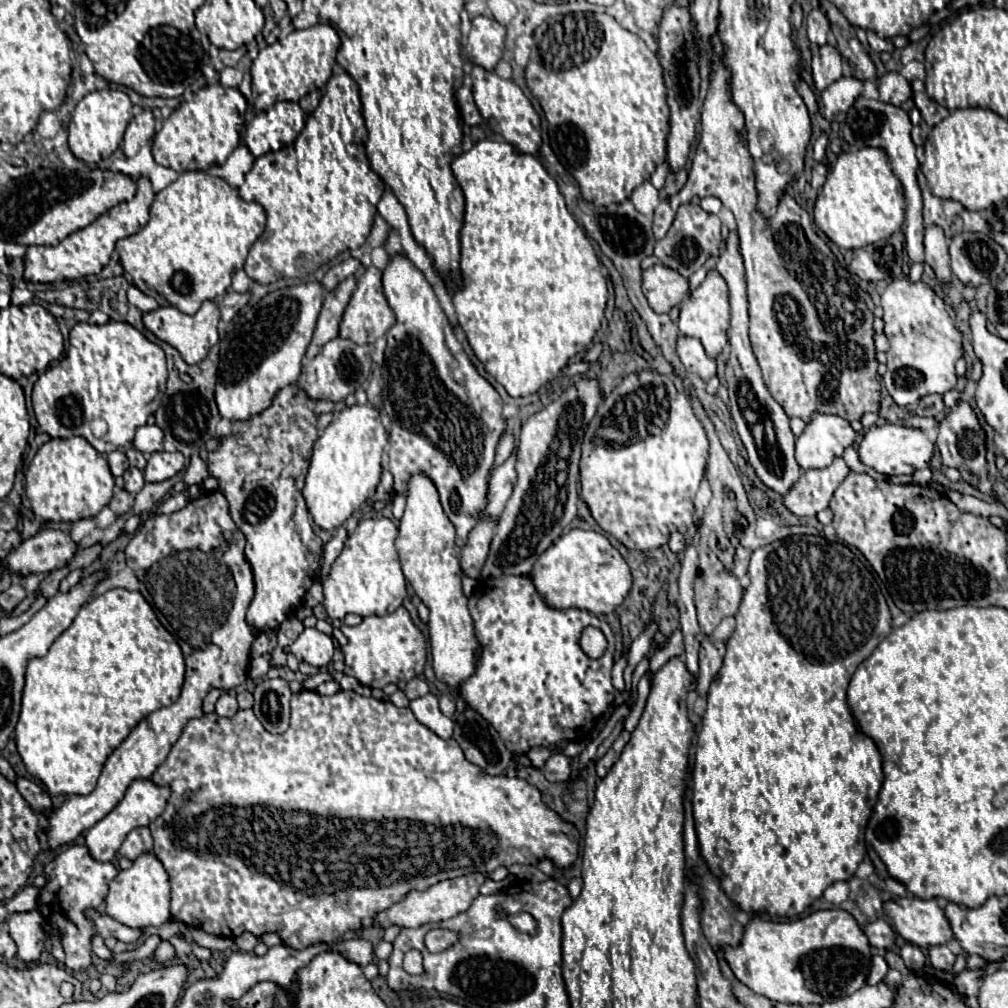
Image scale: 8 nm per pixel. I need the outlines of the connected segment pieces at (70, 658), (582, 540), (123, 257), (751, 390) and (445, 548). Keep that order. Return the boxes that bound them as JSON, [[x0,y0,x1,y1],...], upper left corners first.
[[15,589,185,795],[531,529,631,615],[117,171,265,315],[715,231,801,495],[395,475,477,687]]

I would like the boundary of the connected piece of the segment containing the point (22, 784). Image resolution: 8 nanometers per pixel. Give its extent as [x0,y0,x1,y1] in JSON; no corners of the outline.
[15,777,51,813]

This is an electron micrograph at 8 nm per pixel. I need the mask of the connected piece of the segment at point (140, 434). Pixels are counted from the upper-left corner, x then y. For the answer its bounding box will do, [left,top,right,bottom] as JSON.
[133,425,163,455]

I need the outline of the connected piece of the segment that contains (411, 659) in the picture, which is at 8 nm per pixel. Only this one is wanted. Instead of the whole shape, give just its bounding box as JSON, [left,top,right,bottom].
[341,607,427,689]

